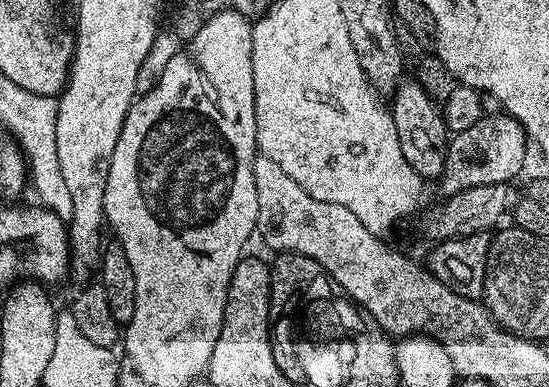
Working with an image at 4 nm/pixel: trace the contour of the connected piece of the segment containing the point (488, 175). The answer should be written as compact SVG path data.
M482 116L478 123L474 123L474 127L455 134L449 140L444 171L438 181L441 194L451 195L466 191L470 187L515 182L515 177L524 165L524 156L530 150L530 142L524 128L515 118L499 116Z

